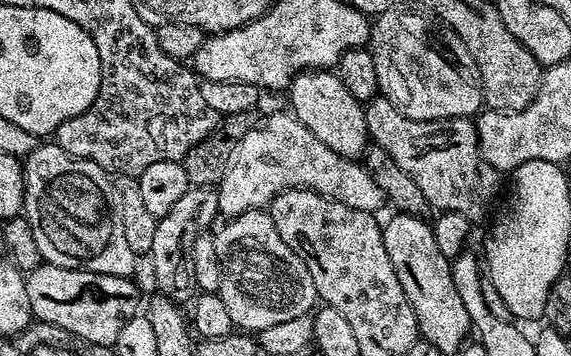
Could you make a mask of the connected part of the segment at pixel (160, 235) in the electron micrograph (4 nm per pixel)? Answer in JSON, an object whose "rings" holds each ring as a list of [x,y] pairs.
{"rings":[[[206,185],[189,187],[169,215],[157,220],[157,231],[153,234],[153,247],[149,254],[151,269],[155,272],[155,285],[162,296],[176,303],[187,303],[196,296],[195,276],[193,275],[193,239],[212,227],[215,217],[220,216],[219,194]]]}

